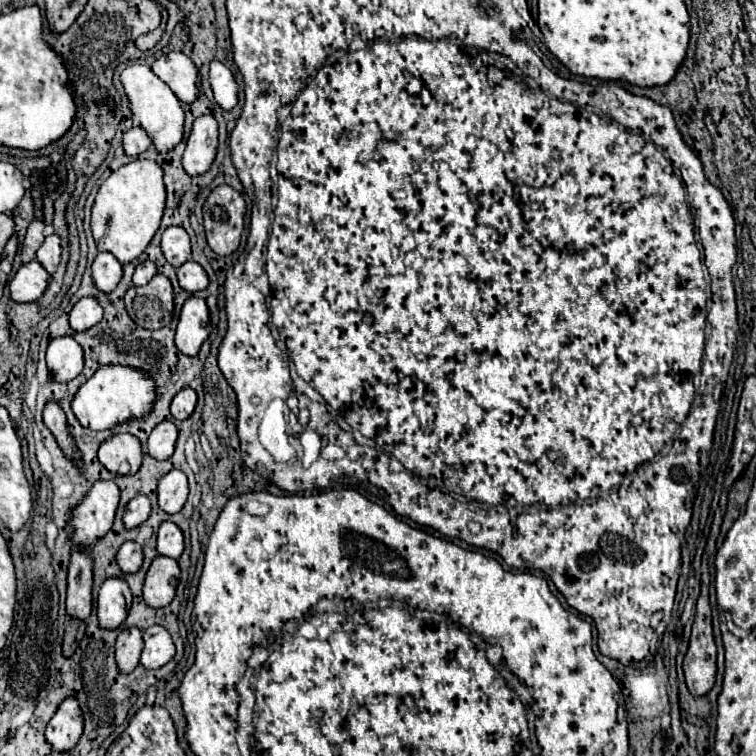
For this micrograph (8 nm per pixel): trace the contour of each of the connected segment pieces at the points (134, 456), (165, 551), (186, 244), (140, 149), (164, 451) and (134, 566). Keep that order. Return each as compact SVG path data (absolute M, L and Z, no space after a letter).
M115 434L111 440L105 440L101 444L99 460L113 474L117 474L119 464L127 460L131 464L131 474L135 474L141 468L143 446L133 434Z
M171 520L163 522L157 532L157 552L169 558L179 558L183 554L183 548L185 548L185 540L181 528Z
M169 226L169 228L163 232L161 248L163 248L163 254L165 254L167 262L173 264L175 268L181 266L181 264L185 264L187 260L191 260L189 234L187 234L185 228L181 228L181 226Z
M133 126L129 132L125 132L123 138L123 150L129 156L139 156L143 154L149 146L153 146L153 140L149 138L149 134L145 134L145 130L141 130L141 126Z
M161 422L153 428L147 440L147 454L155 460L167 460L173 456L175 442L179 438L179 430L173 422Z
M135 540L125 542L117 552L117 564L123 570L123 574L133 574L143 564L143 546Z

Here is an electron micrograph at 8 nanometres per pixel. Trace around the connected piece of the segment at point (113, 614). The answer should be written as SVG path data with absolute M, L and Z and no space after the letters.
M107 578L99 590L97 616L103 628L119 628L131 606L131 590L123 578Z

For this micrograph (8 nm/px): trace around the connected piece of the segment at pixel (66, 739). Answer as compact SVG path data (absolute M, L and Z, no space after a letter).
M67 696L59 704L51 722L47 724L45 738L47 738L47 742L51 744L53 750L63 752L63 750L71 750L79 742L81 734L83 734L81 706L79 706L77 698Z

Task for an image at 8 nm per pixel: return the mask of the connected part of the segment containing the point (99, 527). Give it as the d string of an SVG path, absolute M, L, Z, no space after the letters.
M113 480L95 482L89 494L71 512L73 544L91 546L97 538L105 536L115 520L121 490Z

